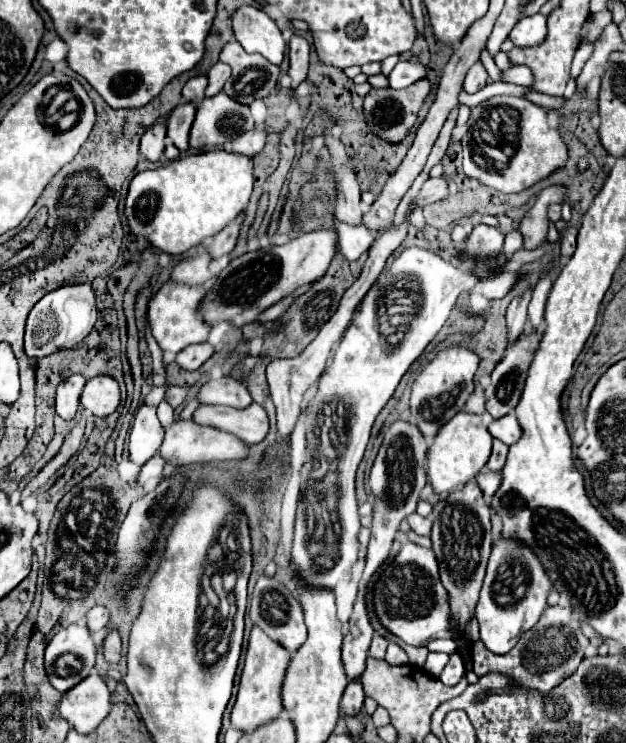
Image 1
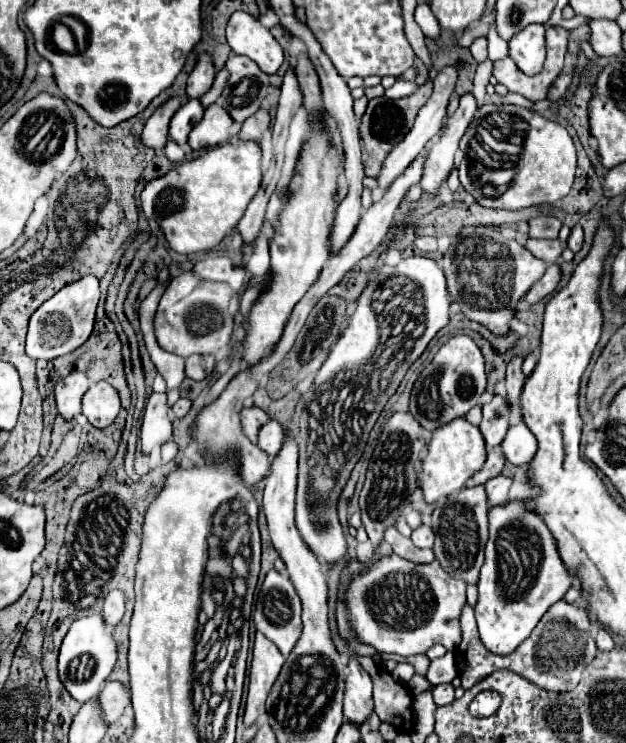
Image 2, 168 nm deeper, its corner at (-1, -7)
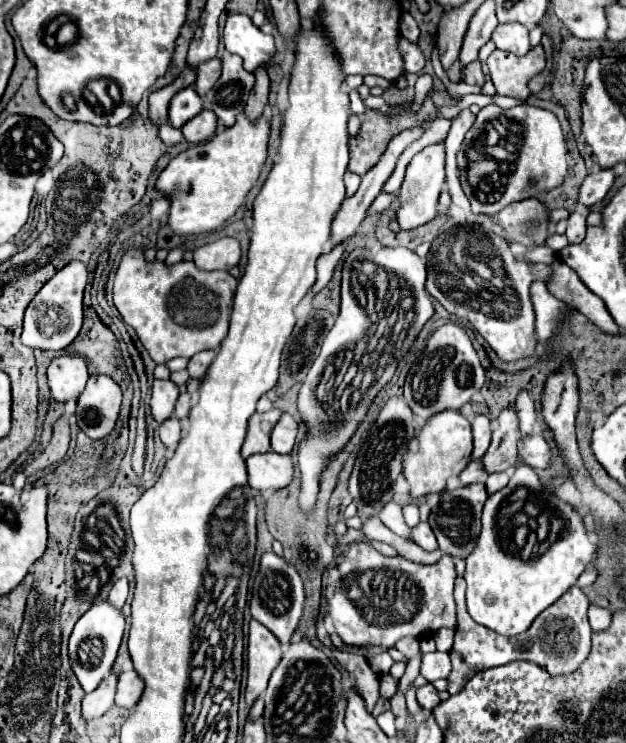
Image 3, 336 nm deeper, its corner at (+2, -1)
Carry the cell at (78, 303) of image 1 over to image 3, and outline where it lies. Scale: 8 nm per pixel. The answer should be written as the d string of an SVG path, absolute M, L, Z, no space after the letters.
M78 260L68 262L62 270L58 270L34 296L24 314L22 342L28 348L40 350L64 350L68 348L82 328L82 296L86 286L86 266Z

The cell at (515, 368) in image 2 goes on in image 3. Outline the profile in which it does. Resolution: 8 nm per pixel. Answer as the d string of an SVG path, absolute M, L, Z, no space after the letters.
M506 408L500 412L498 420L492 426L492 442L486 450L486 454L480 458L480 464L486 472L486 476L494 472L508 472L514 470L516 464L520 464L518 454L518 416L512 408Z

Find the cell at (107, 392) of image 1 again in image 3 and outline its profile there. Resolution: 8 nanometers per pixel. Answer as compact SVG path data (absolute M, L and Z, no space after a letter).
M90 376L76 408L80 430L90 440L106 438L116 426L120 404L122 390L110 376Z

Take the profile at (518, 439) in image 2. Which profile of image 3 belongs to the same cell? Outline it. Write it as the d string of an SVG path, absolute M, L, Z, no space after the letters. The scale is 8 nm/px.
M532 434L528 436L528 440L520 438L520 456L522 456L522 462L526 462L532 468L544 470L552 464L550 446L540 434Z

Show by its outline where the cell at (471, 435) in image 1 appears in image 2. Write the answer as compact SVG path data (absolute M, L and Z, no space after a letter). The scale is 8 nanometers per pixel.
M457 418L455 422L449 422L447 426L435 430L427 446L427 456L423 458L421 478L419 478L425 494L425 502L433 504L443 496L463 490L465 482L483 468L485 458L487 458L487 448L485 448L483 434L477 426L473 426L465 418Z

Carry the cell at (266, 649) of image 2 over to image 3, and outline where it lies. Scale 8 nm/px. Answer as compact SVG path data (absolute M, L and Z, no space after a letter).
M250 620L248 632L248 684L246 684L246 704L252 706L254 700L268 686L270 674L280 662L280 642L278 638L260 622Z

